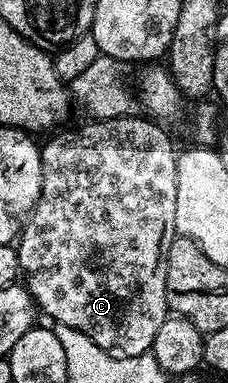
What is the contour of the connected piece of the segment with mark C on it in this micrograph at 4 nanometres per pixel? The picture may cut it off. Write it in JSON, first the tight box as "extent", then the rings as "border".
{"extent":[16,113,178,357],"border":[[[137,113],[119,116],[117,119],[98,119],[88,121],[82,127],[73,127],[70,131],[58,130],[54,139],[49,139],[41,147],[41,168],[43,169],[43,185],[39,193],[39,201],[29,214],[29,220],[21,229],[19,242],[16,244],[20,274],[24,286],[29,288],[34,304],[45,315],[53,318],[54,324],[71,325],[71,329],[79,329],[79,333],[87,333],[99,349],[103,349],[111,357],[139,357],[152,348],[155,335],[162,328],[165,319],[171,315],[167,301],[167,253],[171,249],[177,235],[175,225],[175,197],[177,196],[177,156],[178,148],[173,148],[173,139],[164,131],[160,122],[152,118],[140,119]]]}

